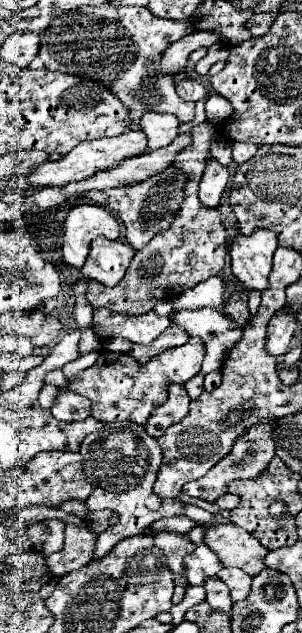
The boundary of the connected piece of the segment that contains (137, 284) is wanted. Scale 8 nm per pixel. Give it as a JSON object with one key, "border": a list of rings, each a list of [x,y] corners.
{"border":[[[204,122],[200,126],[192,128],[194,132],[194,144],[178,154],[178,160],[174,160],[176,168],[182,168],[190,176],[190,184],[186,186],[186,200],[182,204],[182,212],[178,212],[174,224],[166,230],[154,236],[142,250],[134,254],[134,260],[130,262],[130,272],[126,272],[124,278],[114,286],[102,286],[94,280],[88,282],[86,300],[90,306],[96,308],[110,308],[120,314],[146,314],[154,308],[156,302],[162,300],[174,300],[184,290],[196,286],[202,280],[208,280],[210,276],[216,276],[226,262],[226,230],[222,226],[220,214],[214,208],[202,208],[196,192],[198,192],[198,180],[204,172],[204,162],[208,156],[210,140],[216,132],[216,128],[210,122]]]}

